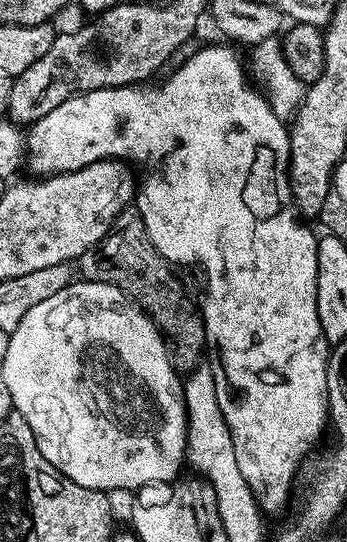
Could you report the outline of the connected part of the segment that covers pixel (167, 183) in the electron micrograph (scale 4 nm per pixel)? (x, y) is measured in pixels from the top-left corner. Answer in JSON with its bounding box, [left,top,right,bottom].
[25,45,329,514]

